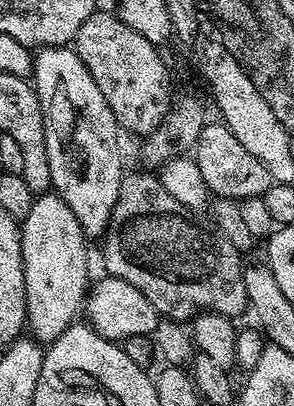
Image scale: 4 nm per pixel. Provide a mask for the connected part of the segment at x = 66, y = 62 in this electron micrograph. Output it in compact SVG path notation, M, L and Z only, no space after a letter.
M70 46L44 47L34 52L35 70L33 86L41 101L41 113L45 121L45 149L49 157L49 173L54 194L60 195L73 211L73 217L88 237L102 236L113 213L113 205L119 196L121 181L125 174L123 159L119 156L121 128L109 101L97 89L97 81L89 77L81 57Z

